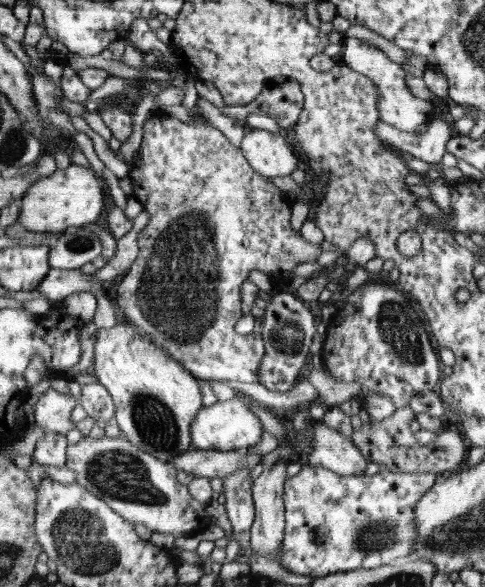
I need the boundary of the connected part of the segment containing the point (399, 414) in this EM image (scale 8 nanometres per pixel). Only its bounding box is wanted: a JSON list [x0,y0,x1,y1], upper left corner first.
[352,406,469,476]

